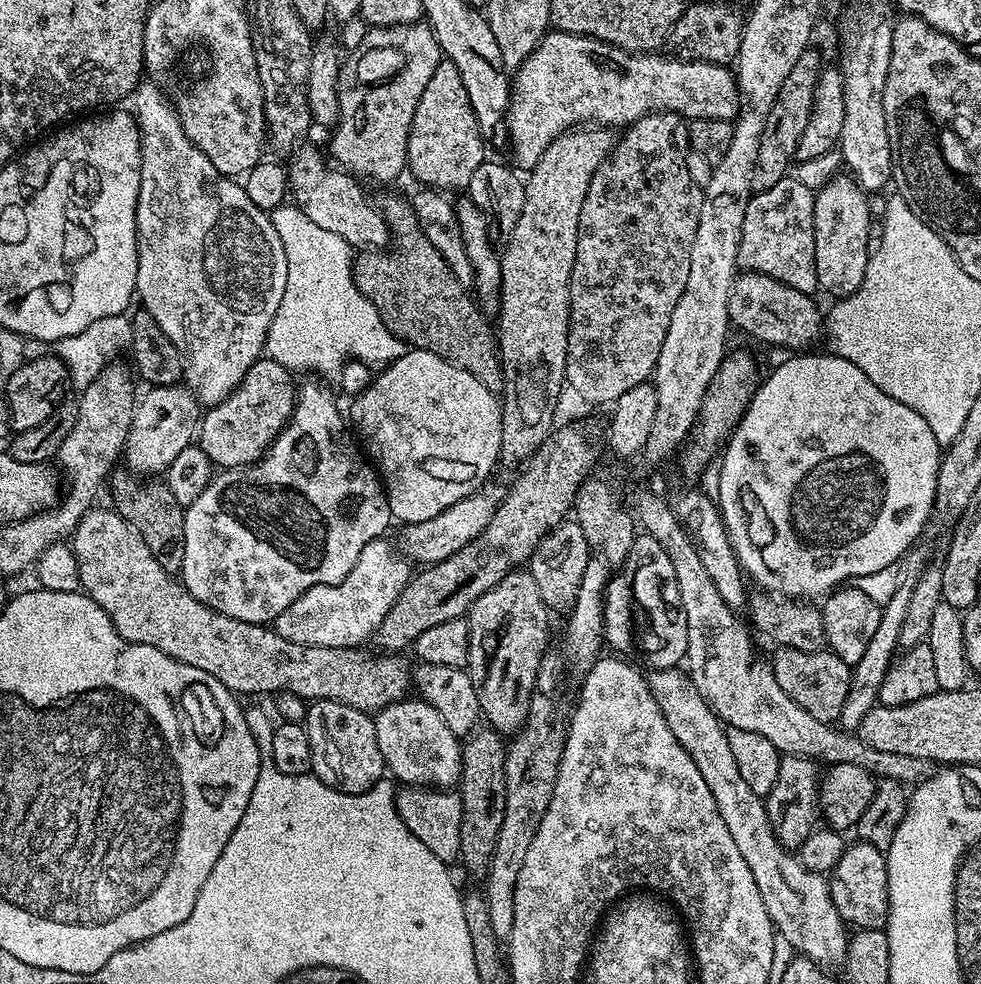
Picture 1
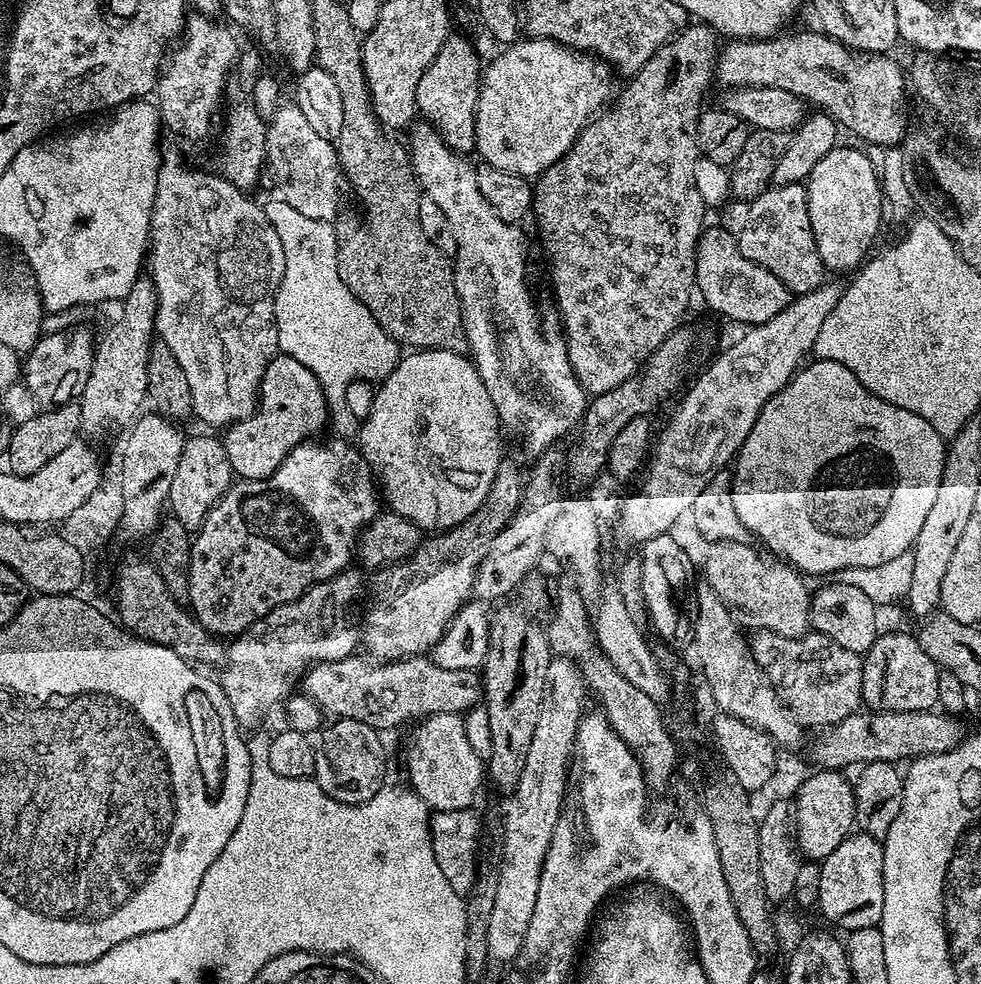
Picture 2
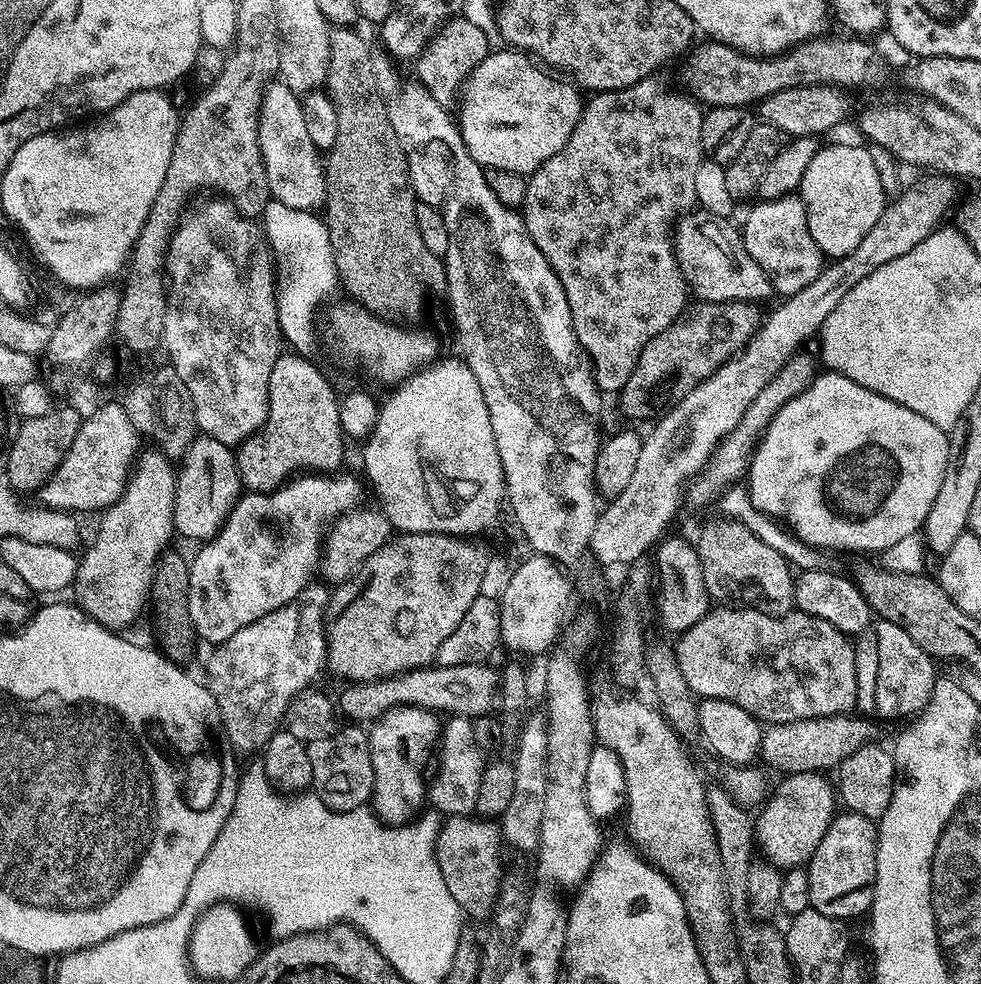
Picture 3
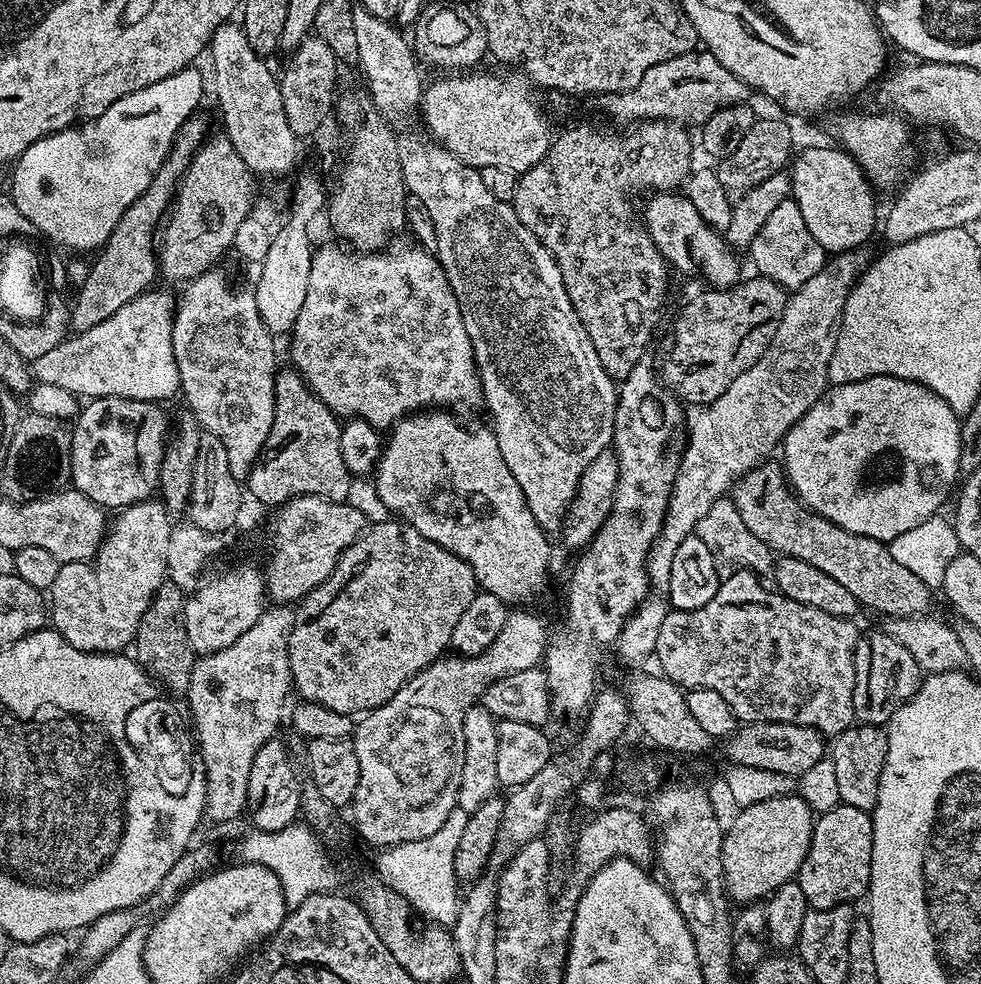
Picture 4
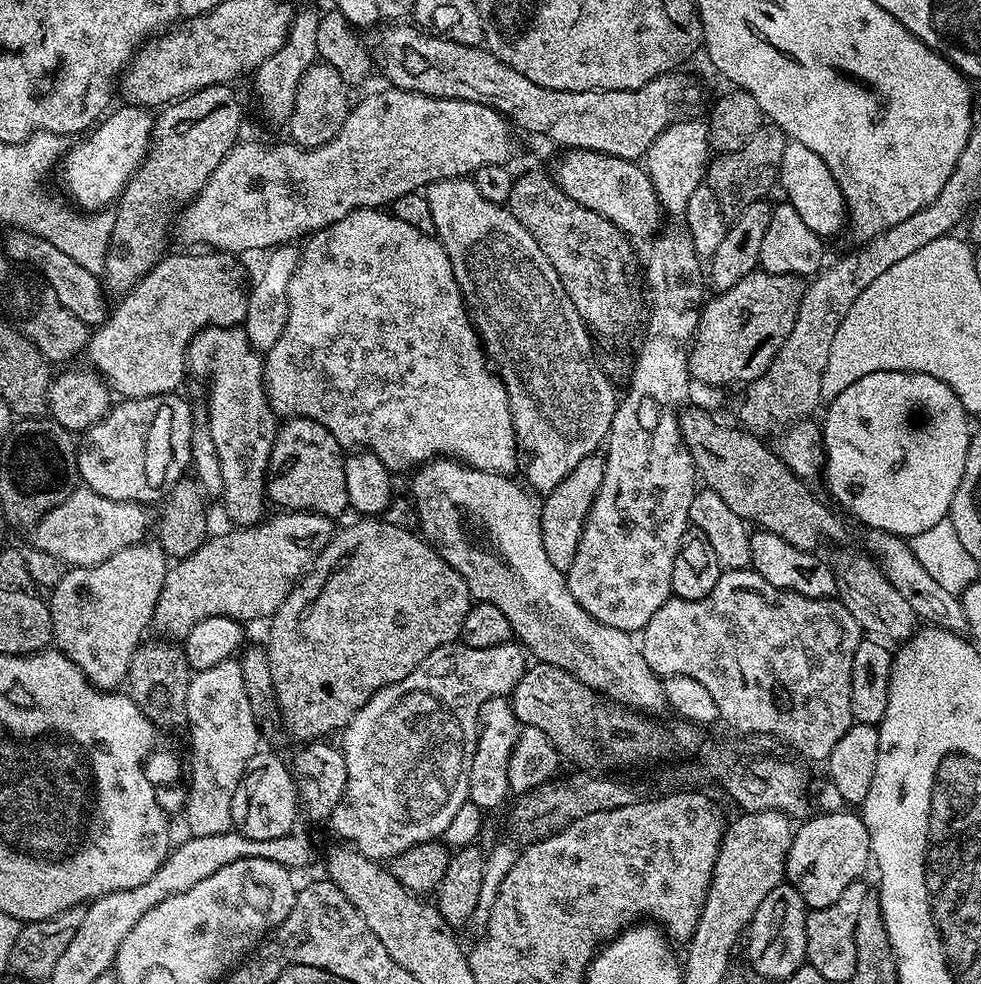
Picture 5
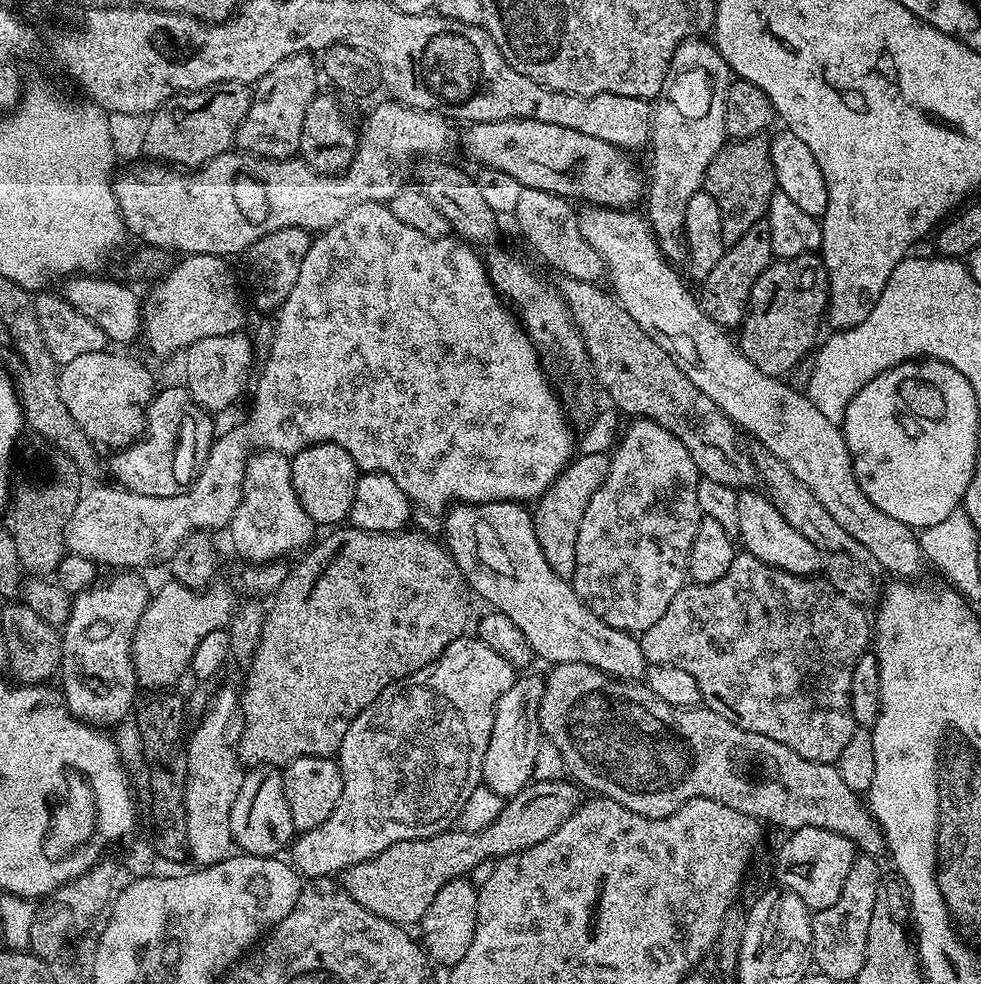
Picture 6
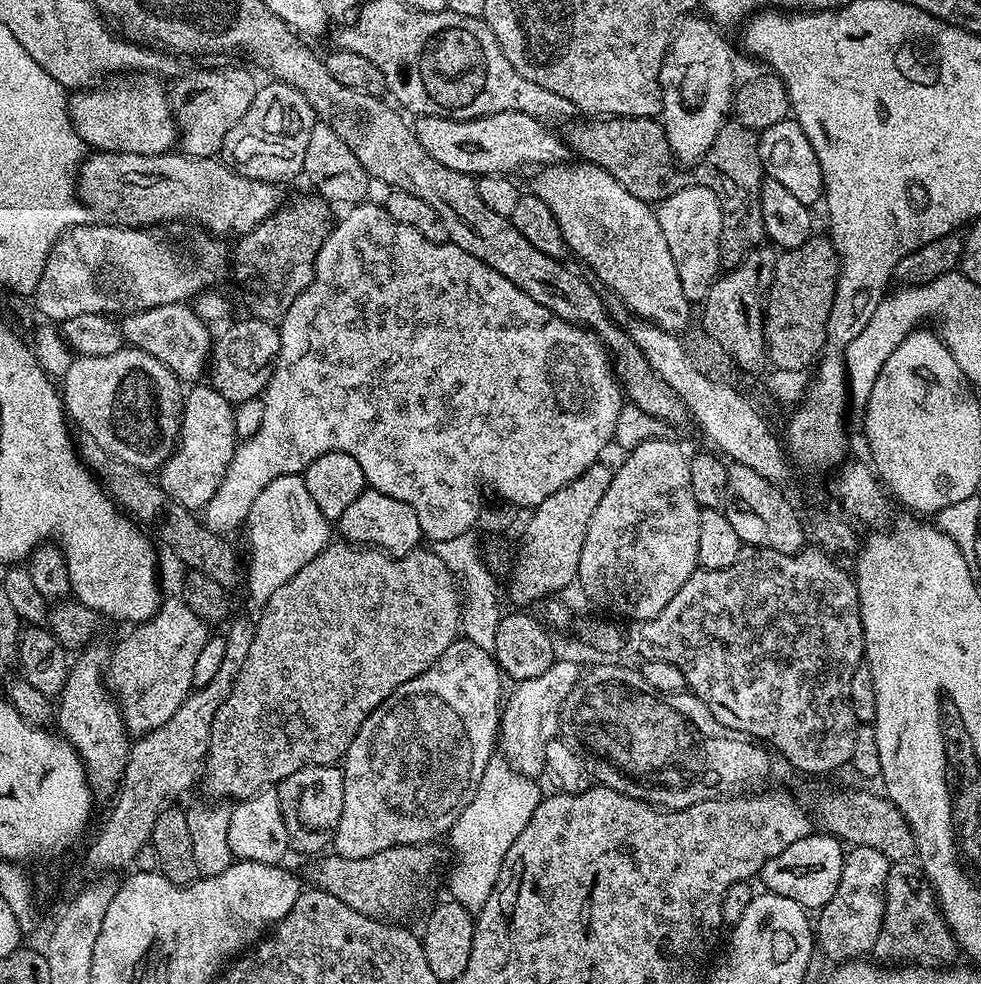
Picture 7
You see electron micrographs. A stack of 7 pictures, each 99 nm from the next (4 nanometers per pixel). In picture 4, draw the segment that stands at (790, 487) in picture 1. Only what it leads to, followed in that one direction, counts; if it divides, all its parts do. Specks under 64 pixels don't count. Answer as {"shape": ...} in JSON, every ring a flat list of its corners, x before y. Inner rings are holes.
{"shape":[[871,376,865,380,855,380,849,384,832,384,821,397,814,403,814,406,802,415,791,430,786,433,782,441,782,451,784,450,784,460,782,467,784,475,788,477,792,491,811,512,817,512,822,518,842,526,842,530,850,530,854,534,862,534,866,538,875,540,890,541,898,538,898,534,906,534,906,530,914,530,920,522,926,522,926,518,937,515,944,504,944,499,948,495,953,495,952,486,956,482,956,476,960,471,960,421,961,417,946,406,942,398,929,388,921,384,915,384,913,380,903,380,893,376]]}

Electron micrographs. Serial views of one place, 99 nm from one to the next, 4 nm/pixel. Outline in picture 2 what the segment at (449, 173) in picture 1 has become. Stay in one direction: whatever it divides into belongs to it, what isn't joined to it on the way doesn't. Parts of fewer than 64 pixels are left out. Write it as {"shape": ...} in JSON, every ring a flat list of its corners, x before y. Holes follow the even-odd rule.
{"shape":[[452,34,418,82,417,113,455,152,461,154,471,153,476,146,476,107,481,79,482,60,480,64,475,46,466,37]]}

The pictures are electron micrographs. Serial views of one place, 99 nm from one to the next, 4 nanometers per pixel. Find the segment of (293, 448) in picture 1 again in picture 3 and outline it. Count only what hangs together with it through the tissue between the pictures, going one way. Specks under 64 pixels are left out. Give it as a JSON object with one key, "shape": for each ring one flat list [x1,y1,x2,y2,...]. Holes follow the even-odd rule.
{"shape":[[304,474,274,492,241,495,220,533,197,547,200,549,188,566,190,622,197,637,208,646,226,642,242,626,291,604,302,589,309,587,322,555,326,521,361,503,359,482,349,474]]}

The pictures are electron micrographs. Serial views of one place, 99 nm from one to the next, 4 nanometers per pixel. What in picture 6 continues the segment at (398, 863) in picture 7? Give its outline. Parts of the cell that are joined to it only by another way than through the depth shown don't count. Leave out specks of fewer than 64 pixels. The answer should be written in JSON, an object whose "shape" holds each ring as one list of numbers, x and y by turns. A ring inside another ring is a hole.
{"shape":[[571,779,530,782,516,796,507,797,500,817,490,826,478,832,449,830,417,840,394,842,394,846,386,846,382,854,344,869,343,886,358,906,366,906,366,910,386,918,391,924,415,925,446,882,475,873,479,864,525,852,530,846,550,838,581,803,581,789]]}

